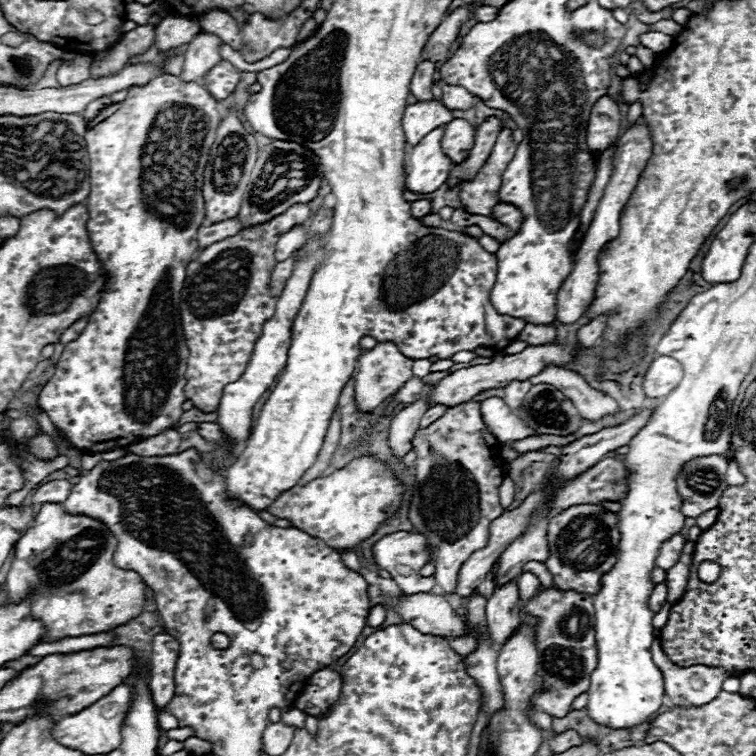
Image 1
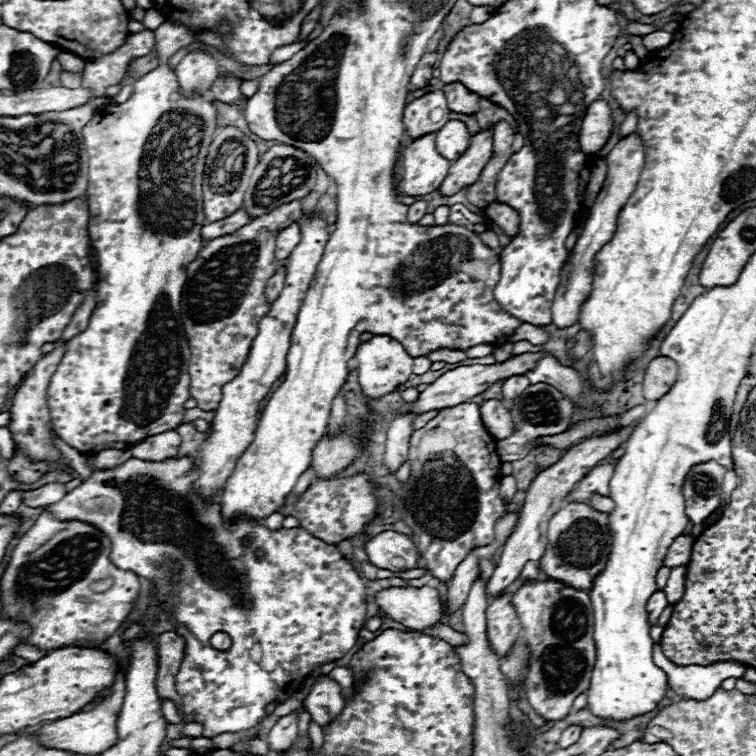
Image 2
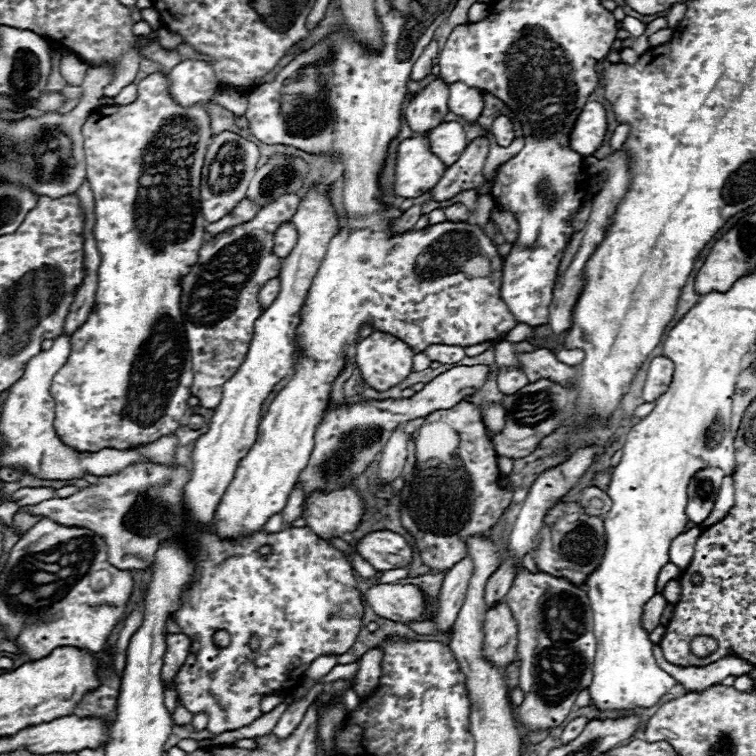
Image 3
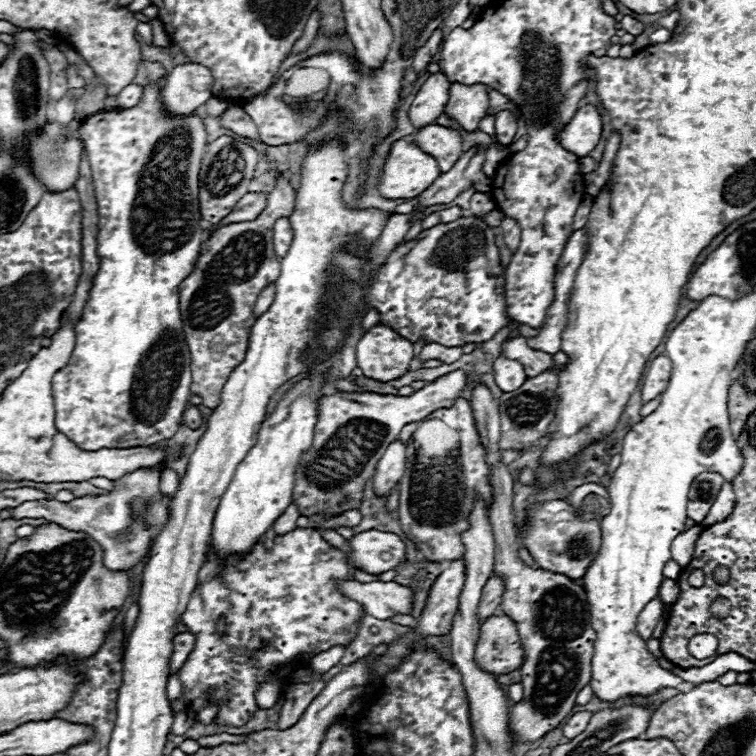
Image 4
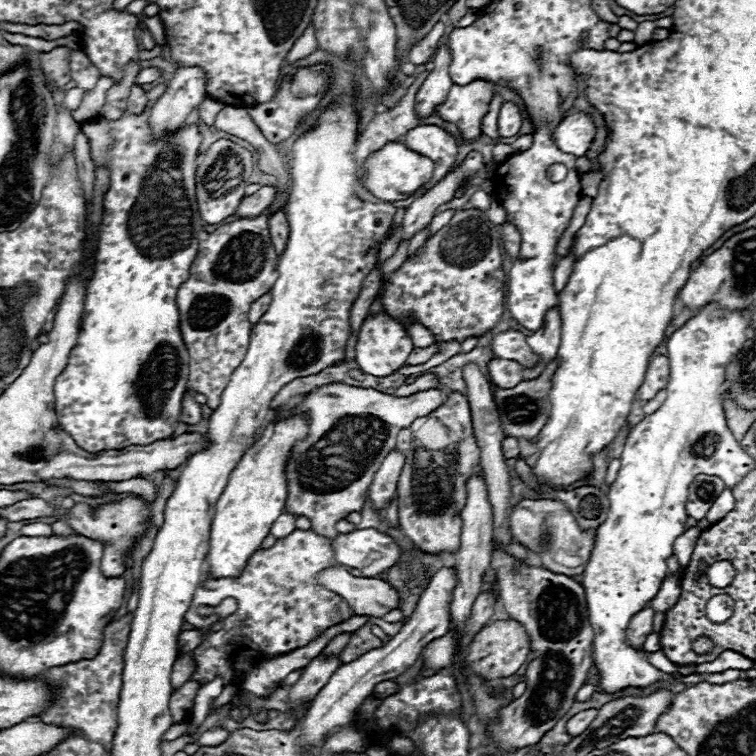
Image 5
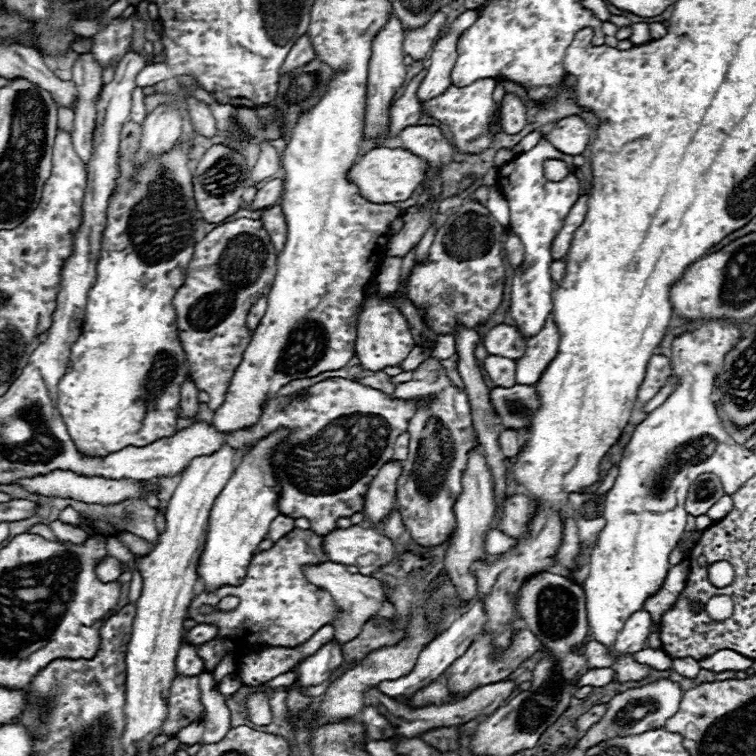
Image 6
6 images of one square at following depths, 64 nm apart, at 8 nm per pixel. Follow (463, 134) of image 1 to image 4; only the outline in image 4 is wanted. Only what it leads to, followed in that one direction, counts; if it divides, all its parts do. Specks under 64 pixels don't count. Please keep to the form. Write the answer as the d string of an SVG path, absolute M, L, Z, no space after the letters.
M438 124L418 128L412 134L412 140L438 162L440 174L448 172L448 168L452 168L452 164L456 164L462 154L460 134L452 128L444 128Z

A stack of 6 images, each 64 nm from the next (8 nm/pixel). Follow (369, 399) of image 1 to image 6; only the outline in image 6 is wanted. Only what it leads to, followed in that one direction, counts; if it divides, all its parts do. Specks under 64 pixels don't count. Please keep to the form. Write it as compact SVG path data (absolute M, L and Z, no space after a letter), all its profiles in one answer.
M374 292L362 306L358 314L358 336L356 336L356 356L360 364L368 370L384 370L386 366L398 366L414 348L414 338L410 326L402 312L396 308L390 296L380 296Z

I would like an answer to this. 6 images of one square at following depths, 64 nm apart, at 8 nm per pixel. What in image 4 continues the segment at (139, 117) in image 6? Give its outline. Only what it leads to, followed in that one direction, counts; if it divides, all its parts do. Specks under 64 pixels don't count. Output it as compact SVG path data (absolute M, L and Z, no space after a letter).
M130 84L118 94L118 106L120 108L132 108L140 102L140 98L142 98L142 86Z

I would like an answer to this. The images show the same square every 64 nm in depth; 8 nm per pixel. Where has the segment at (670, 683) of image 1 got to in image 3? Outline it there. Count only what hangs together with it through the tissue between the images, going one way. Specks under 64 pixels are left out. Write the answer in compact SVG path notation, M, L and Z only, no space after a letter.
M658 644L652 646L654 658L660 664L660 668L664 668L672 678L676 678L678 684L682 684L688 692L702 692L708 686L720 684L726 676L742 676L748 674L754 666L748 664L746 660L740 660L738 656L724 656L724 660L716 660L708 666L690 666L690 668L682 668L676 664L670 664L664 656Z

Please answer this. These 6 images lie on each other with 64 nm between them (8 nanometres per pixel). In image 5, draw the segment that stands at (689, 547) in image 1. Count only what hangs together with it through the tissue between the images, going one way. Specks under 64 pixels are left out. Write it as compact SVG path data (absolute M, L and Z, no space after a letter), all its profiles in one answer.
M680 566L676 574L670 574L664 584L660 586L660 592L652 598L652 604L650 608L656 608L656 616L654 616L654 632L660 632L662 630L662 624L664 624L664 614L676 604L682 588L680 588L680 576L684 574L684 568L686 566Z

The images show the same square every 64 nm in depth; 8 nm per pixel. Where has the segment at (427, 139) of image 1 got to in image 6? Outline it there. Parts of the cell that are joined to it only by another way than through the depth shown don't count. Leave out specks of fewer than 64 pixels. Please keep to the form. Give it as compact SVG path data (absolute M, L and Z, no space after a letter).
M374 148L350 168L348 180L358 186L364 200L374 204L394 204L410 198L410 194L424 180L424 170L426 162L404 148Z

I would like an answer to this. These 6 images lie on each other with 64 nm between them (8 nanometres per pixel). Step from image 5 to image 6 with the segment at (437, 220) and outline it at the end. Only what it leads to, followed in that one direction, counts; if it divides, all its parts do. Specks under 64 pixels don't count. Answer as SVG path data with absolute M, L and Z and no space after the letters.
M436 226L428 228L426 236L420 240L420 244L416 246L416 262L428 262L428 246L431 246L432 240L434 240L434 232L436 232Z

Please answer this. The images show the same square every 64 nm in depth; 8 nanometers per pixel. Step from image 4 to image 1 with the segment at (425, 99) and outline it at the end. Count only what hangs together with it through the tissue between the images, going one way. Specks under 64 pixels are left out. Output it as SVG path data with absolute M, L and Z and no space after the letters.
M426 100L408 104L402 116L402 128L406 134L406 140L410 146L418 144L428 132L432 132L438 126L444 126L454 120L452 110L448 110L442 100Z

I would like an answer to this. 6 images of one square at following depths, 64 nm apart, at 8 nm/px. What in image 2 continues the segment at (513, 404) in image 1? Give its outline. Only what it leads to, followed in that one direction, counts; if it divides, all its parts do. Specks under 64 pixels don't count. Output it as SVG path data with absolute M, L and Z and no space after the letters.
M510 376L502 382L502 396L506 400L512 400L512 398L520 396L528 386L530 386L530 382L526 376Z

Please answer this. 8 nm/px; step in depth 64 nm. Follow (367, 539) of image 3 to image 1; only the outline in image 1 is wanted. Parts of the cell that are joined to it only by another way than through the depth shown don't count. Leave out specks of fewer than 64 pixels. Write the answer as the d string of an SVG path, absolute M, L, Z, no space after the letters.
M392 532L372 546L374 560L380 568L388 570L392 578L406 590L404 594L432 592L436 580L418 576L418 570L428 562L426 538L412 532Z

